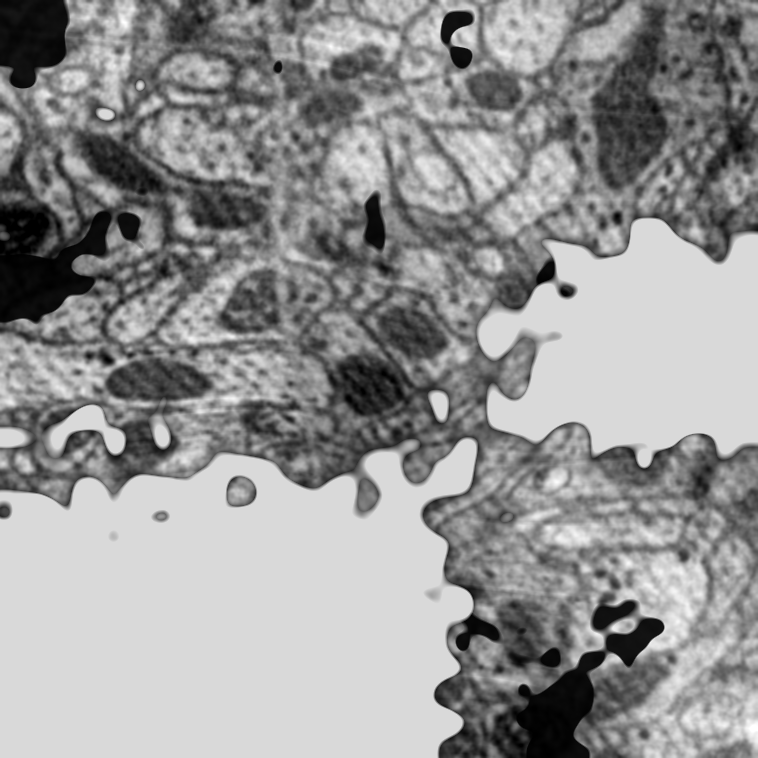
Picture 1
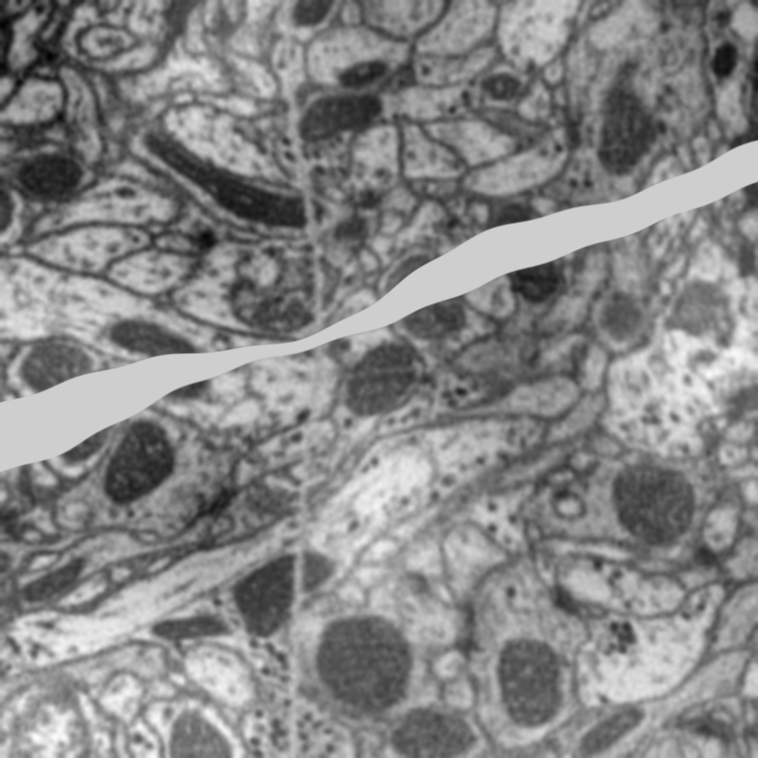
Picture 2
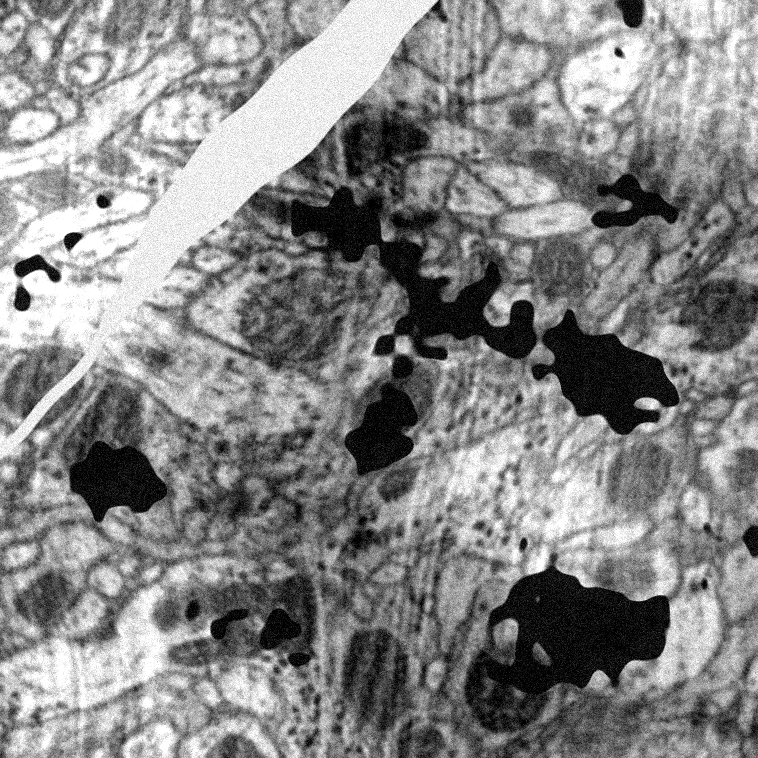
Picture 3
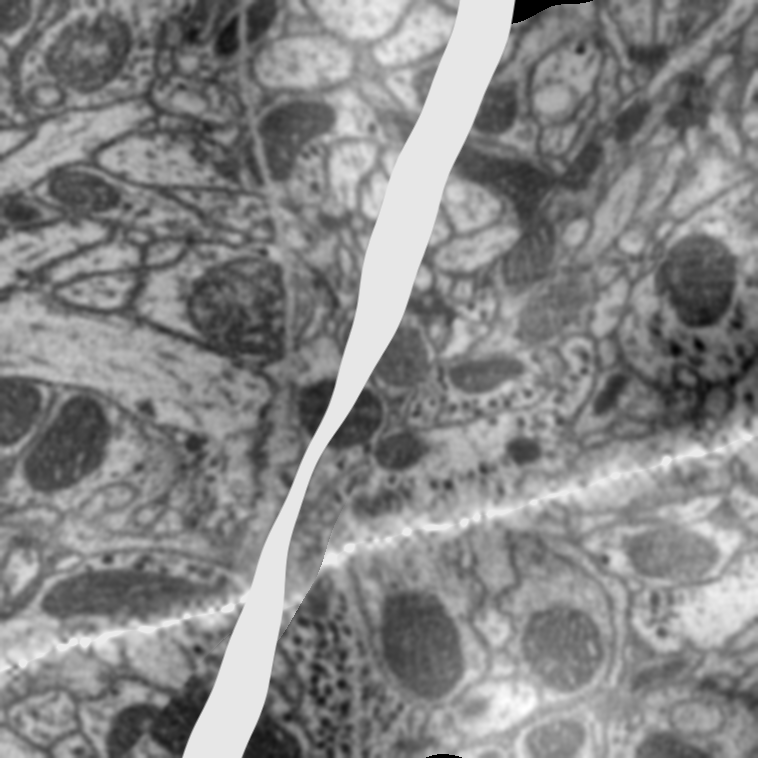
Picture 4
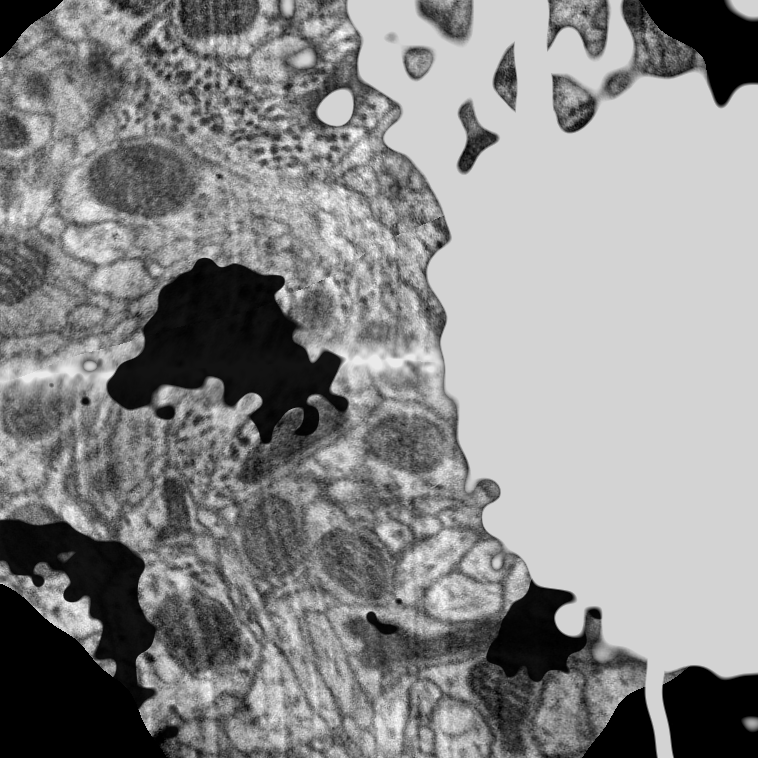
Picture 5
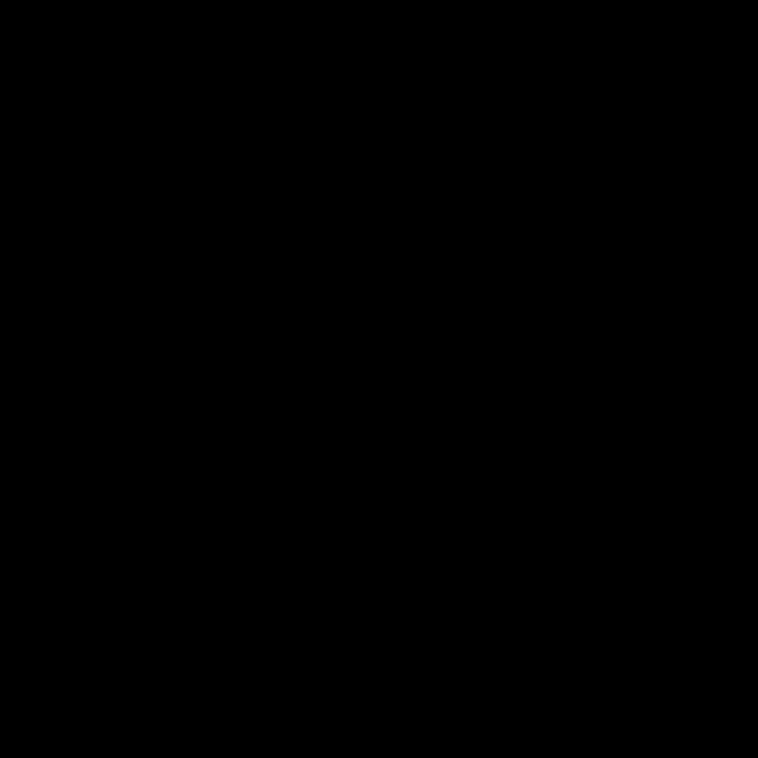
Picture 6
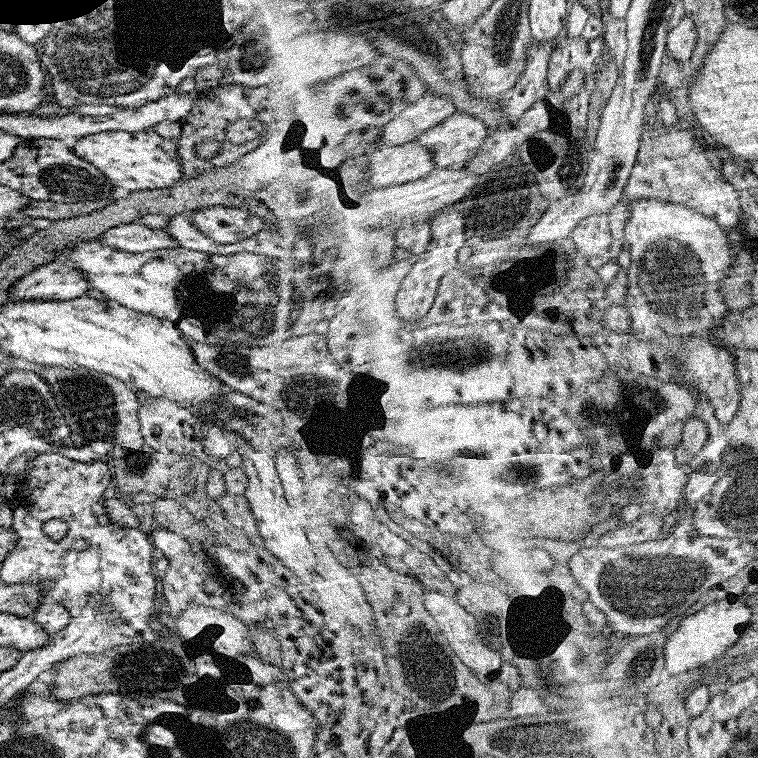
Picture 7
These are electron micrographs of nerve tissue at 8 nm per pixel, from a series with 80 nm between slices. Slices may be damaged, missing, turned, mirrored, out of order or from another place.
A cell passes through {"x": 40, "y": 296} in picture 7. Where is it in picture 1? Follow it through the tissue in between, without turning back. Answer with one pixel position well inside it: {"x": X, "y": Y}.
{"x": 137, "y": 318}

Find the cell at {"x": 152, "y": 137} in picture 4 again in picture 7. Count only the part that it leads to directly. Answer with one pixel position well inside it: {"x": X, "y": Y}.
{"x": 137, "y": 161}

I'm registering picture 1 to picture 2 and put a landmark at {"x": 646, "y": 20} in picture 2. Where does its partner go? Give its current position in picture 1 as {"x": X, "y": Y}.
{"x": 647, "y": 30}

